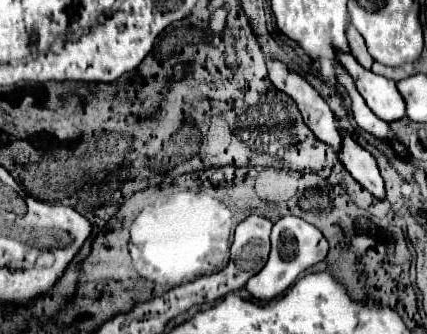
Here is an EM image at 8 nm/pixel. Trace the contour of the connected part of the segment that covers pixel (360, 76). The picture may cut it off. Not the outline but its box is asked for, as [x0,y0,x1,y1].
[337,50,405,122]

